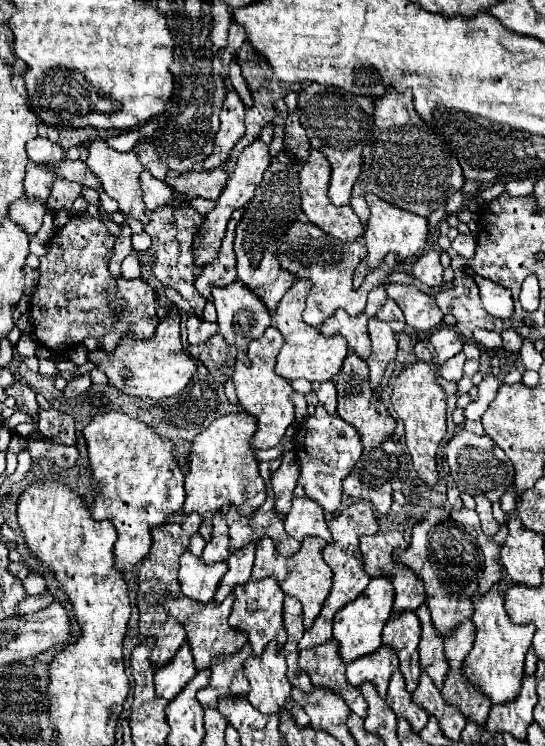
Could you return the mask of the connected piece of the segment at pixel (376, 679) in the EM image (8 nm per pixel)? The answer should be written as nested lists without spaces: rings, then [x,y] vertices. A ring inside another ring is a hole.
[[[382,645],[374,655],[366,655],[362,659],[356,659],[354,663],[348,663],[346,677],[354,687],[360,687],[364,681],[372,681],[378,693],[384,697],[388,689],[388,679],[396,669],[398,657],[394,655],[394,649]]]

